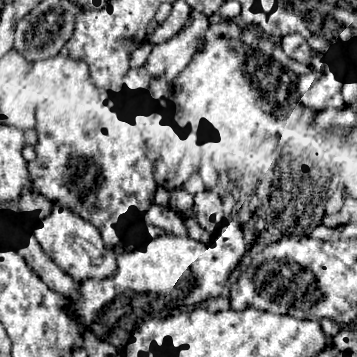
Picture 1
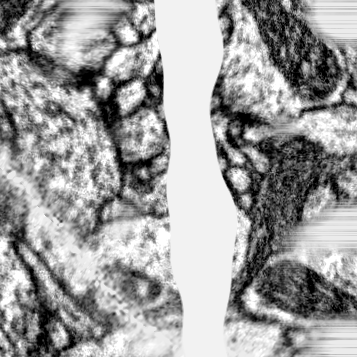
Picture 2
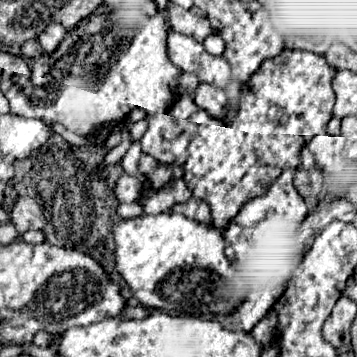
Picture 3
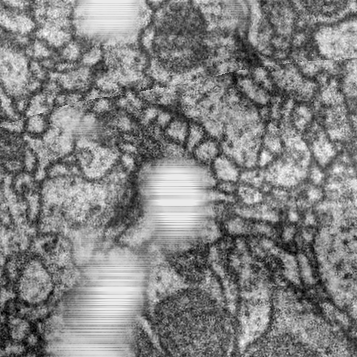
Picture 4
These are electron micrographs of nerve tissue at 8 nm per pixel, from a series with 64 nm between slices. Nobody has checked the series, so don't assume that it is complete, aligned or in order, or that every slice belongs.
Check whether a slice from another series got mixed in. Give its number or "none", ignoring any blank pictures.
4

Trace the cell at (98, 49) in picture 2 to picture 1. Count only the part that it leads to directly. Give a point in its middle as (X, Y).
(104, 39)

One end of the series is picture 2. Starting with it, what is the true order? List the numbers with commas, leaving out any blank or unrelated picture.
2, 3, 1

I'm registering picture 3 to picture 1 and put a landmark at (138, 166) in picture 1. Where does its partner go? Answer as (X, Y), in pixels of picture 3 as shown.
(202, 145)

